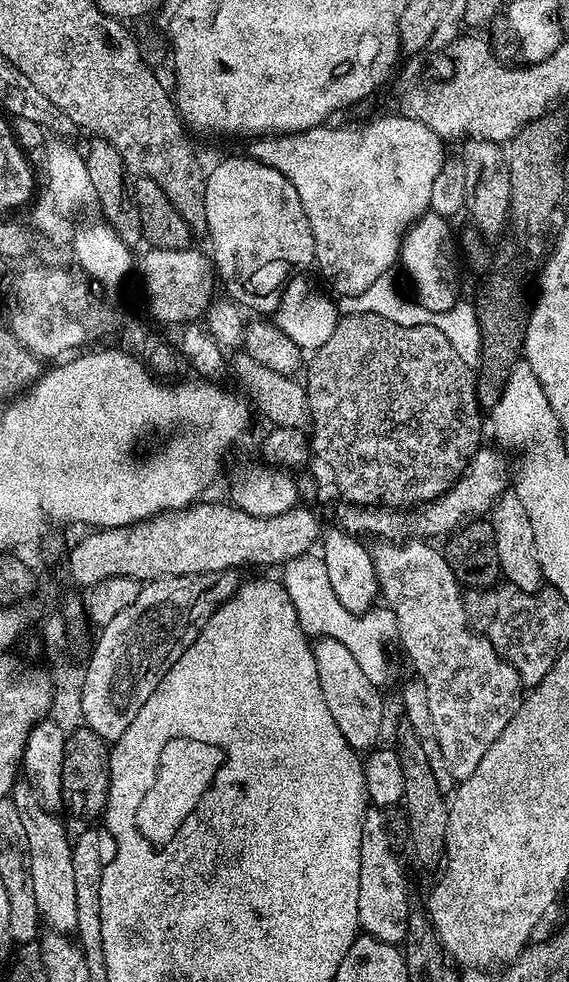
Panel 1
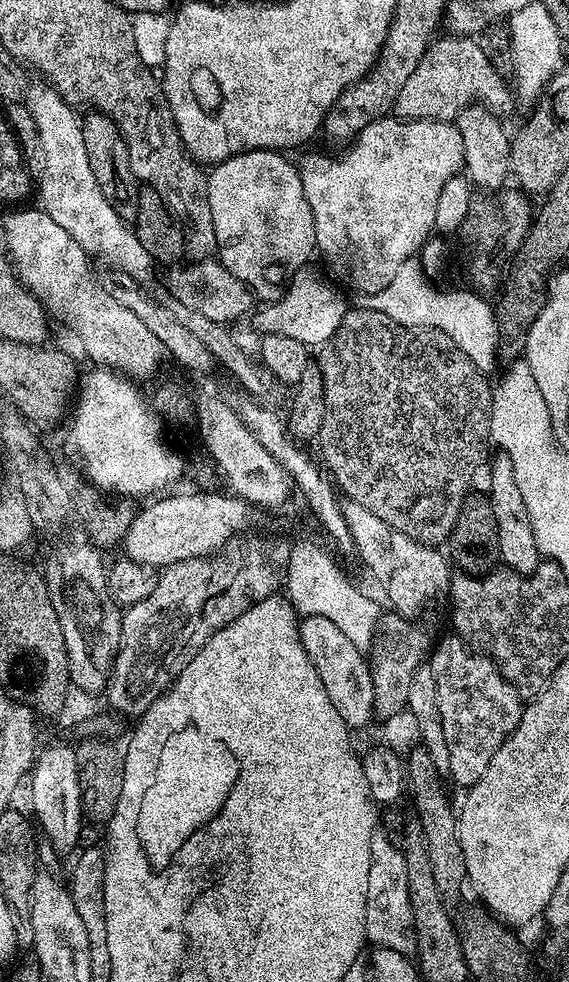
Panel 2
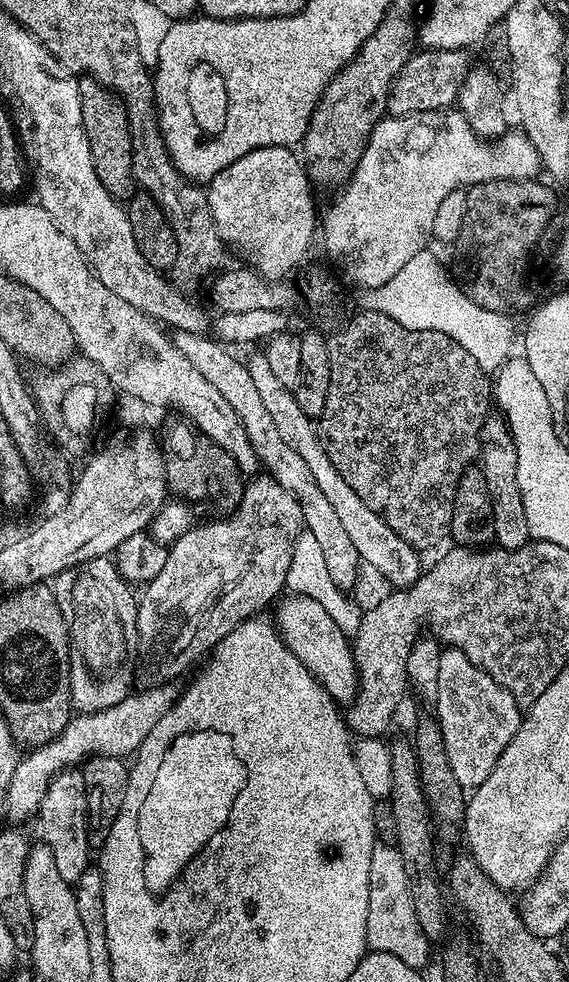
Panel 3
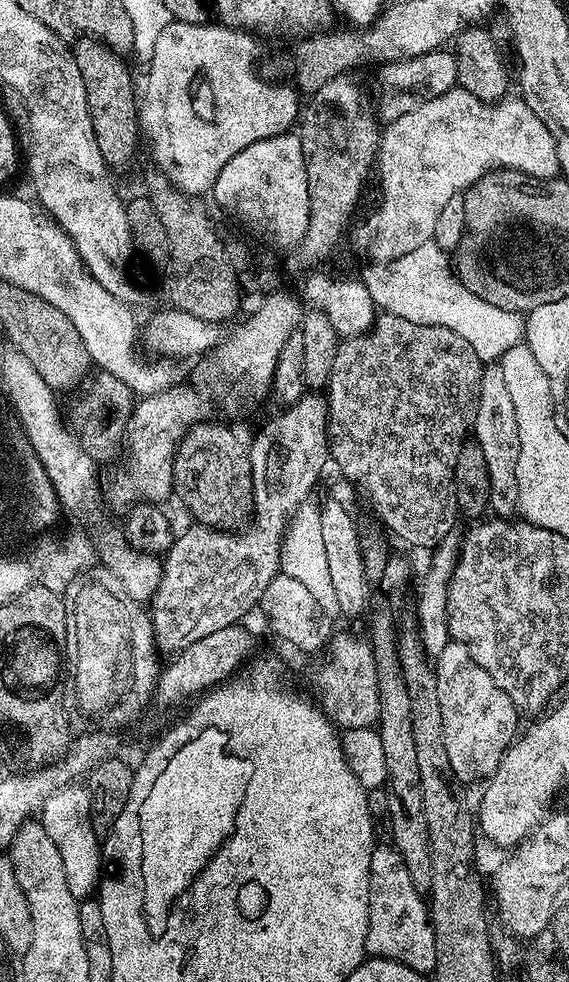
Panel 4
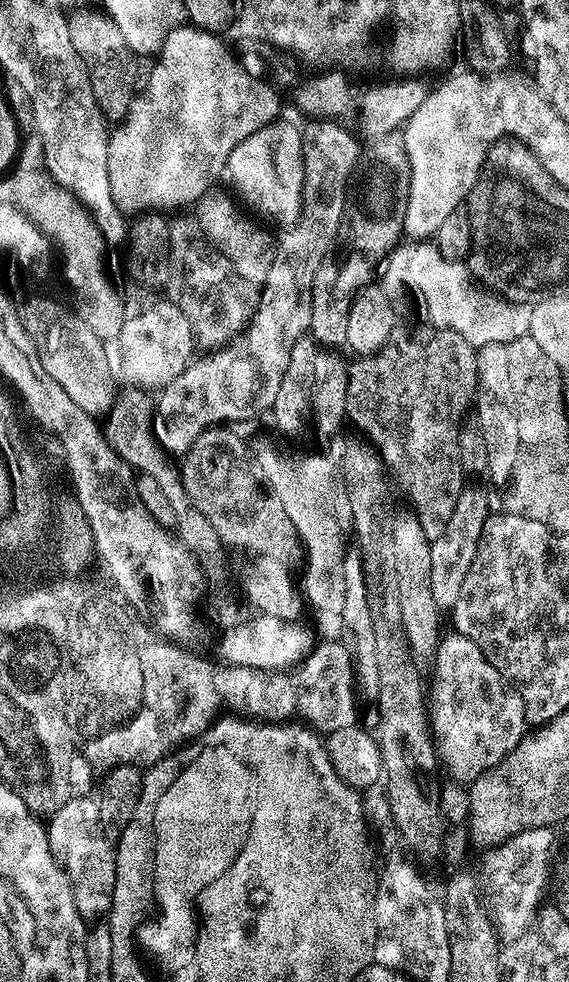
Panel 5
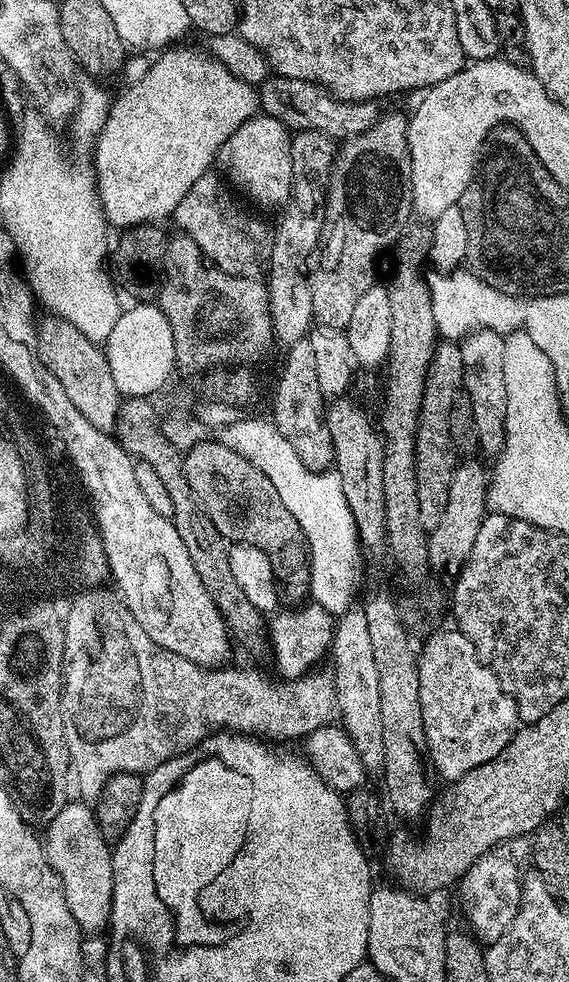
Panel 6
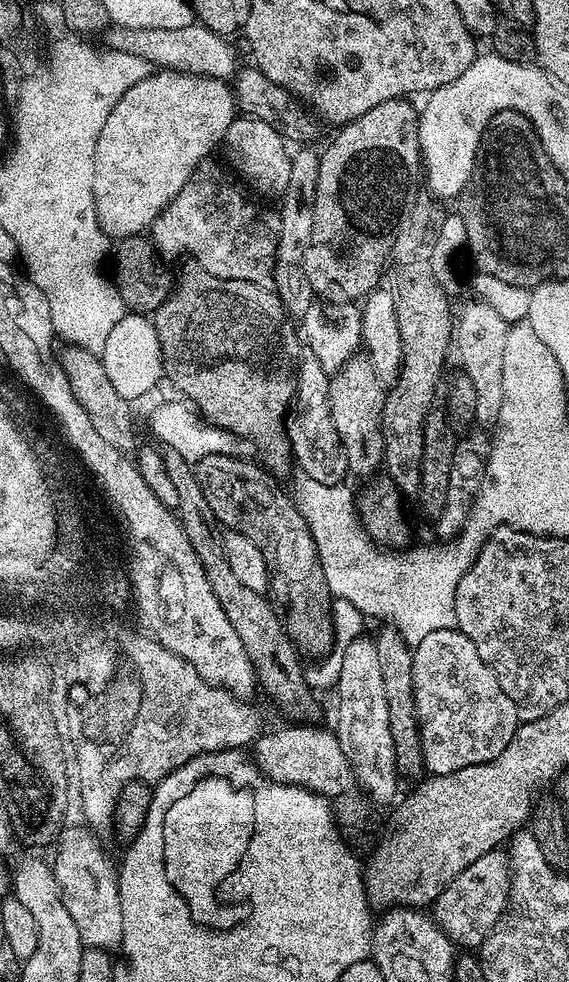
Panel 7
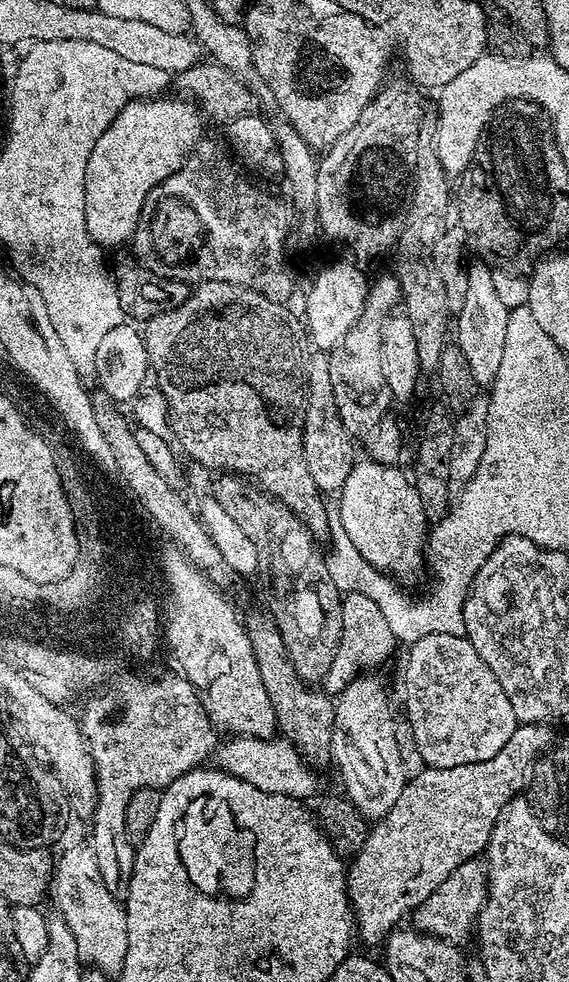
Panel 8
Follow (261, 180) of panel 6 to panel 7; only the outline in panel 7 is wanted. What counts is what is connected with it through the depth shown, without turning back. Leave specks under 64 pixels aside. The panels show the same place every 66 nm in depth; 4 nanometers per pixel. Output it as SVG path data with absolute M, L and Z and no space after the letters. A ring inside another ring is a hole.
M243 114L237 115L236 119L233 120L222 141L222 148L228 151L229 161L227 160L227 163L231 165L234 172L234 167L236 167L237 173L235 172L235 175L245 185L253 184L258 191L265 192L268 196L277 195L276 197L284 193L290 182L292 152L287 146L289 147L285 137L275 124L262 122L258 118Z

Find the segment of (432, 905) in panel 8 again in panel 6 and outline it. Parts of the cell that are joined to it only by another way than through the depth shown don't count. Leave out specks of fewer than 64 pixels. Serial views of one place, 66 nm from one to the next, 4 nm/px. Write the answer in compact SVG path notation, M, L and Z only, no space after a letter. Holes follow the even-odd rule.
M527 839L503 840L498 846L486 850L470 870L459 880L460 908L468 919L467 927L477 940L485 945L499 938L499 932L505 925L511 925L520 909L522 887L520 888L520 863L530 856L530 844Z

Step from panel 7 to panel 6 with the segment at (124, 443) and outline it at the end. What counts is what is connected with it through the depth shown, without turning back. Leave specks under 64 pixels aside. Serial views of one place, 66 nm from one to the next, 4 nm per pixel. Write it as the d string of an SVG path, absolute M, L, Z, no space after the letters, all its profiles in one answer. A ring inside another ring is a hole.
M45 315L39 321L36 333L36 348L40 351L40 360L44 367L62 382L62 390L66 390L66 398L78 406L78 410L98 430L111 433L116 427L116 419L120 417L122 397L118 386L114 386L114 374L110 374L108 357L105 349L99 344L90 342L78 326L70 326L60 316Z

